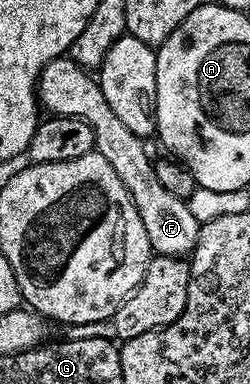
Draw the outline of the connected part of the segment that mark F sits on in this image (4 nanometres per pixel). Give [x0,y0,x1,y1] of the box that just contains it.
[36,55,199,258]

